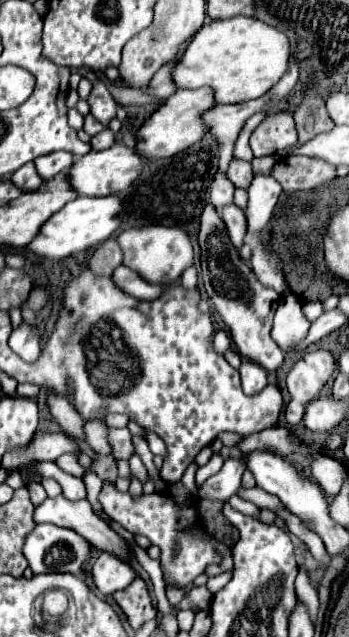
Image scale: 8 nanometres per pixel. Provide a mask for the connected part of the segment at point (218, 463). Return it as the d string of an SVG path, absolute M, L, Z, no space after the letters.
M213 454L213 458L211 458L205 466L201 466L201 468L197 470L197 484L205 482L207 476L213 476L215 472L219 472L221 466L223 466L223 458L221 458L221 454Z

